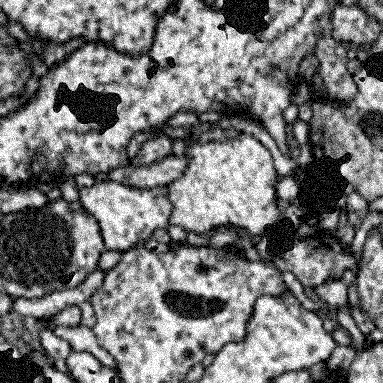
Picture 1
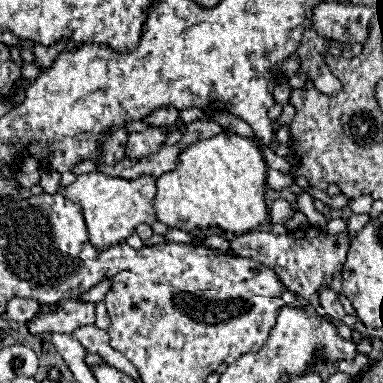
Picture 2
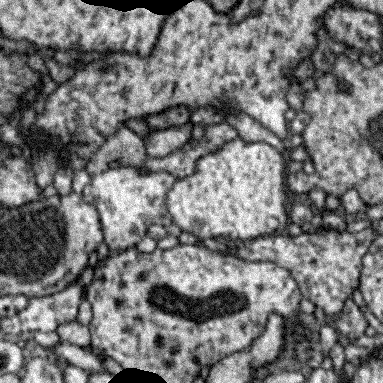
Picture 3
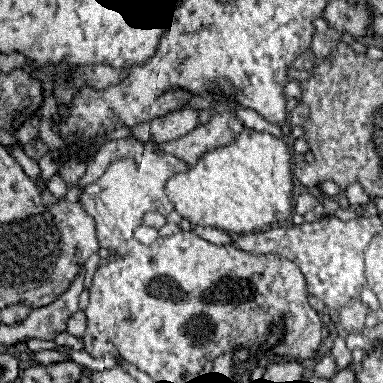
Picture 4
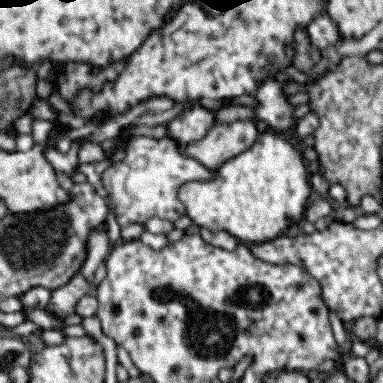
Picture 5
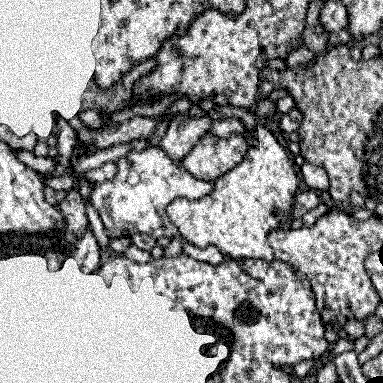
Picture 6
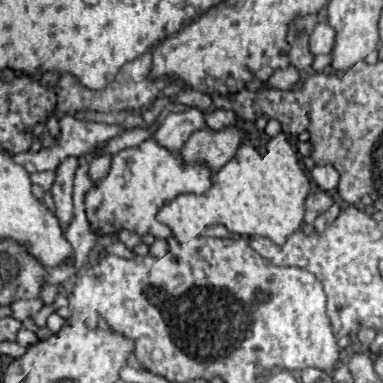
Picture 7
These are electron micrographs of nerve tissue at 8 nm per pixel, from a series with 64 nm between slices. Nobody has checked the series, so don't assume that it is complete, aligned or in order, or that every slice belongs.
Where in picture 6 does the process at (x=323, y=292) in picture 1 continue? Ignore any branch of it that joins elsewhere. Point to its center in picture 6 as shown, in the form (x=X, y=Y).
(x=355, y=329)

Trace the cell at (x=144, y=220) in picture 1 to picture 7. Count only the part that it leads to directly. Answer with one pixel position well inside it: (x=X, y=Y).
(x=140, y=180)

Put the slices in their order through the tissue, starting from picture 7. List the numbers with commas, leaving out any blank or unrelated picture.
7, 6, 5, 4, 3, 2, 1

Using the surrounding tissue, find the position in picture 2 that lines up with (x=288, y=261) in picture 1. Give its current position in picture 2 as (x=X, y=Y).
(x=272, y=258)

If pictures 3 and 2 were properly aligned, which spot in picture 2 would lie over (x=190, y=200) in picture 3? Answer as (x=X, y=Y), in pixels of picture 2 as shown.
(x=174, y=197)

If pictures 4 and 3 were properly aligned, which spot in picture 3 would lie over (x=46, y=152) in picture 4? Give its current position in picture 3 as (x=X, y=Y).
(x=48, y=141)

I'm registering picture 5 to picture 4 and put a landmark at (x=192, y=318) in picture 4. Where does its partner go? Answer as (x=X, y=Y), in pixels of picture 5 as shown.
(x=204, y=324)

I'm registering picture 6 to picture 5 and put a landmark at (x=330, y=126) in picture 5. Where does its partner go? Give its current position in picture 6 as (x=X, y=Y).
(x=316, y=119)

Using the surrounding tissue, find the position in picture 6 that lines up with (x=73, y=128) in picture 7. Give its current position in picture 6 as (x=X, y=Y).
(x=84, y=130)

